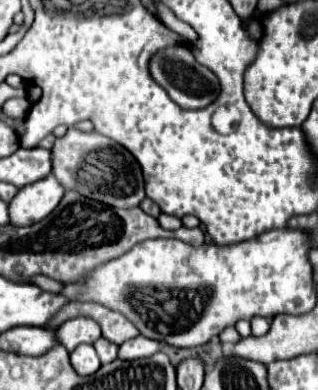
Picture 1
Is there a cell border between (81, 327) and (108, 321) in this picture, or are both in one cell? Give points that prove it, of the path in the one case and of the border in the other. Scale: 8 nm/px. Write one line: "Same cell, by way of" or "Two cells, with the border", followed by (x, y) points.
Two cells, with the border (55, 331), (63, 322), (71, 318), (85, 317), (94, 320), (99, 325), (102, 337)

